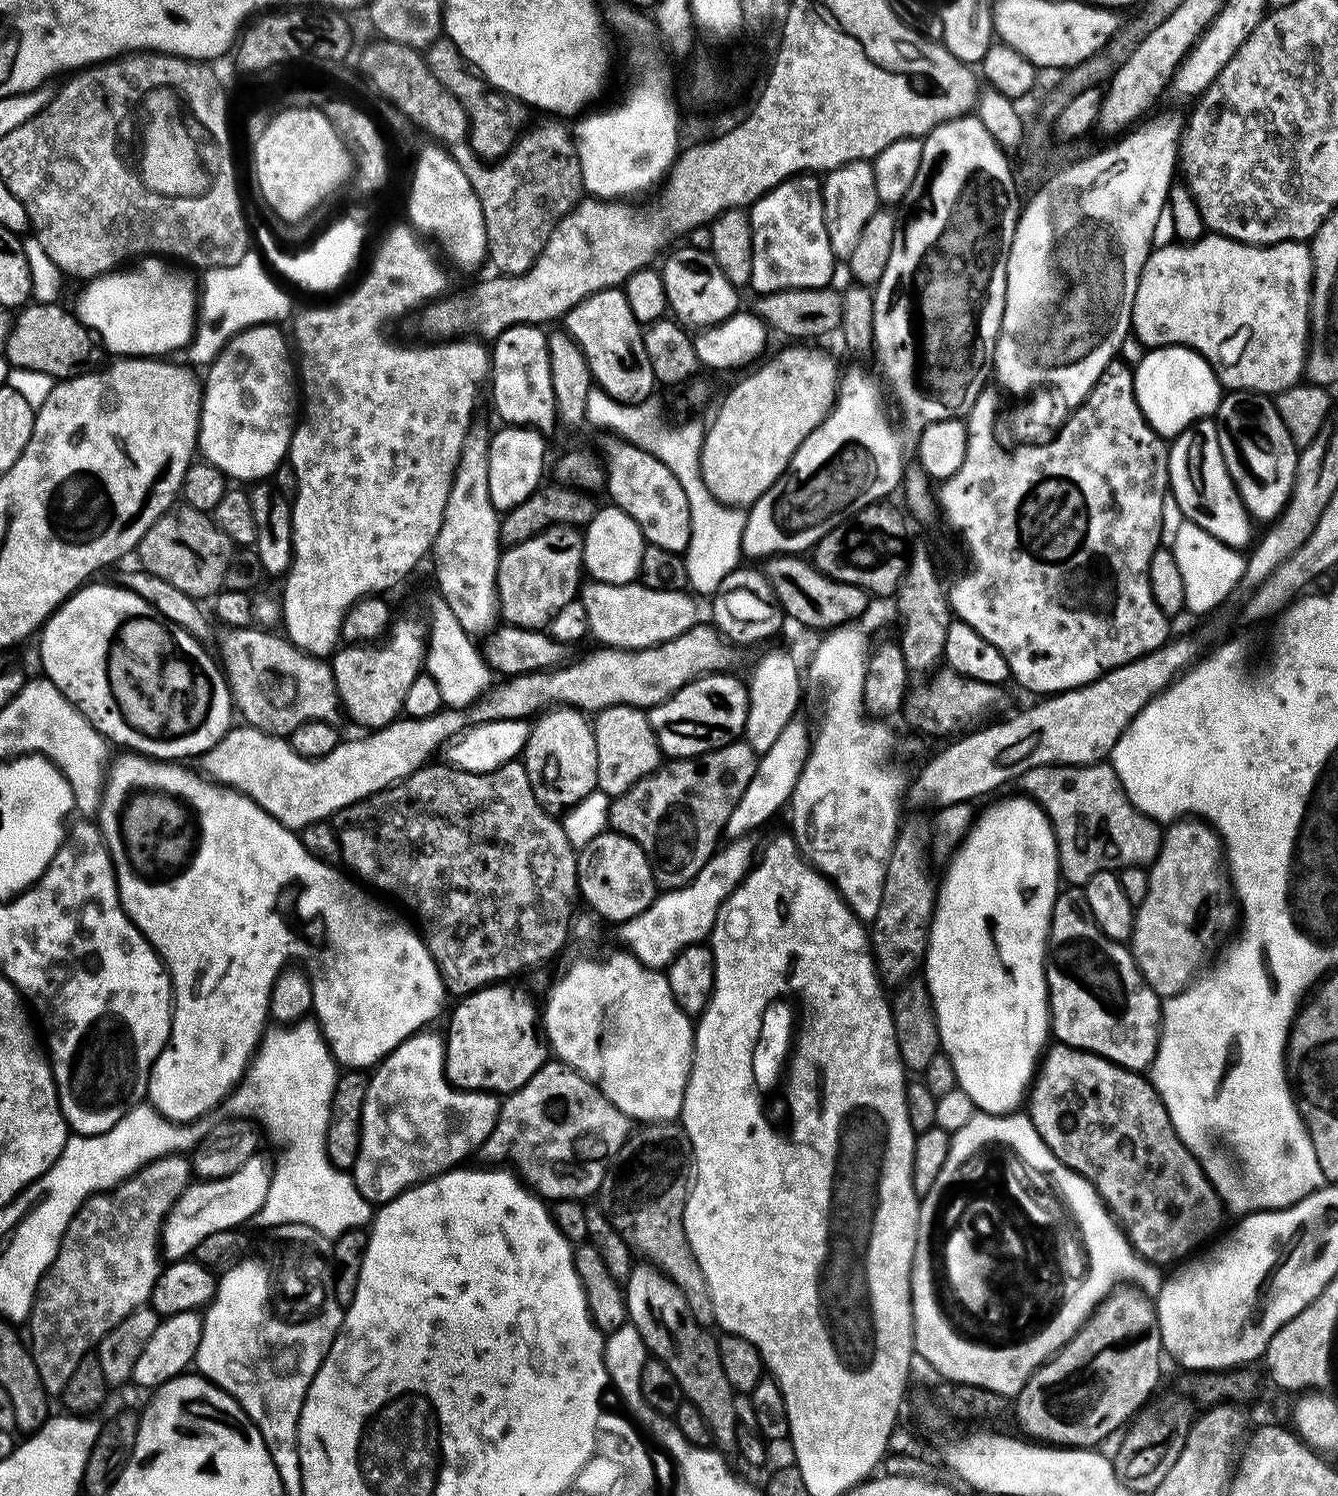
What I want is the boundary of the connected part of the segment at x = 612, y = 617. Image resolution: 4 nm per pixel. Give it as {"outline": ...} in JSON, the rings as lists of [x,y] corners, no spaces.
{"outline":[[[588,582],[582,588],[582,603],[588,619],[591,639],[610,648],[653,648],[655,644],[678,638],[698,623],[696,604],[687,591],[650,590],[639,582],[631,584],[597,584]]]}

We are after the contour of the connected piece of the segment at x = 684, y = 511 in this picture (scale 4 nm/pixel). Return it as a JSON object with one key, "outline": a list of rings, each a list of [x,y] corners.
{"outline":[[[608,434],[600,448],[606,473],[606,492],[612,495],[611,503],[634,518],[647,543],[662,546],[662,550],[687,552],[690,502],[686,502],[686,490],[682,490],[682,482],[674,478],[670,466],[616,434]]]}

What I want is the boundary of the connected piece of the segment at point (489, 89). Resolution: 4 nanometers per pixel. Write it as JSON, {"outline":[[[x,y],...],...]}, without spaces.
{"outline":[[[447,38],[435,40],[422,52],[426,66],[462,106],[468,116],[468,145],[479,160],[495,162],[516,143],[521,132],[529,123],[529,109],[520,101],[492,87],[479,72],[473,70],[462,53]]]}

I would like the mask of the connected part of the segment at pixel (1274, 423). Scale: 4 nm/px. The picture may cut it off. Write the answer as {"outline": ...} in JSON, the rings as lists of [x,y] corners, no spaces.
{"outline":[[[1232,390],[1221,399],[1219,408],[1214,413],[1216,429],[1218,430],[1218,446],[1222,446],[1222,458],[1232,456],[1232,460],[1284,460],[1284,464],[1296,464],[1298,449],[1290,438],[1290,430],[1282,422],[1275,403],[1267,395],[1259,392]]]}

